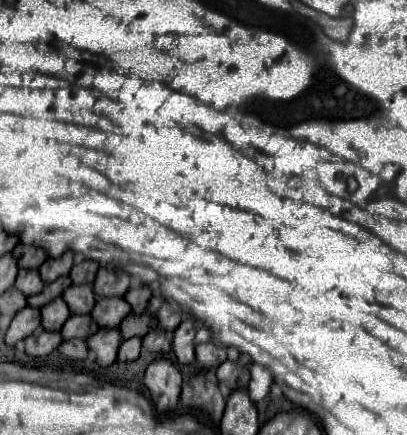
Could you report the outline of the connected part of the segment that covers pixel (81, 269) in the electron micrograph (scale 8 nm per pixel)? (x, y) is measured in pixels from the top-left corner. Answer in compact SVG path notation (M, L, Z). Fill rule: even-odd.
M82 260L82 262L74 264L72 270L70 270L72 284L92 284L98 266L100 266L100 264L94 262L94 260Z

